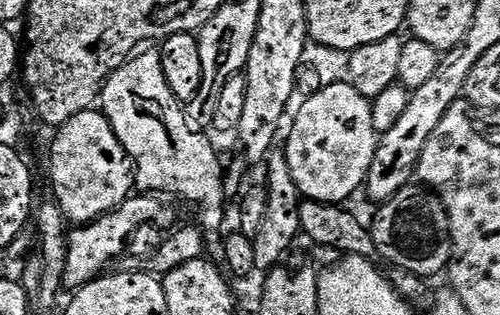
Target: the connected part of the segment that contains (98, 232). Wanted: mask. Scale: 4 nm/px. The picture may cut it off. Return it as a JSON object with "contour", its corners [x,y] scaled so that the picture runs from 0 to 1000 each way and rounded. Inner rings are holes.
{"contour":[[[262,622],[234,667],[212,679],[206,692],[194,692],[188,705],[170,708],[162,724],[138,746],[134,787],[134,838],[126,863],[124,905],[140,927],[154,927],[164,911],[186,895],[214,854],[218,832],[228,832],[256,794],[260,752],[284,721],[306,711],[316,724],[332,724],[340,705],[340,679],[322,654],[318,632],[308,622]]]}

